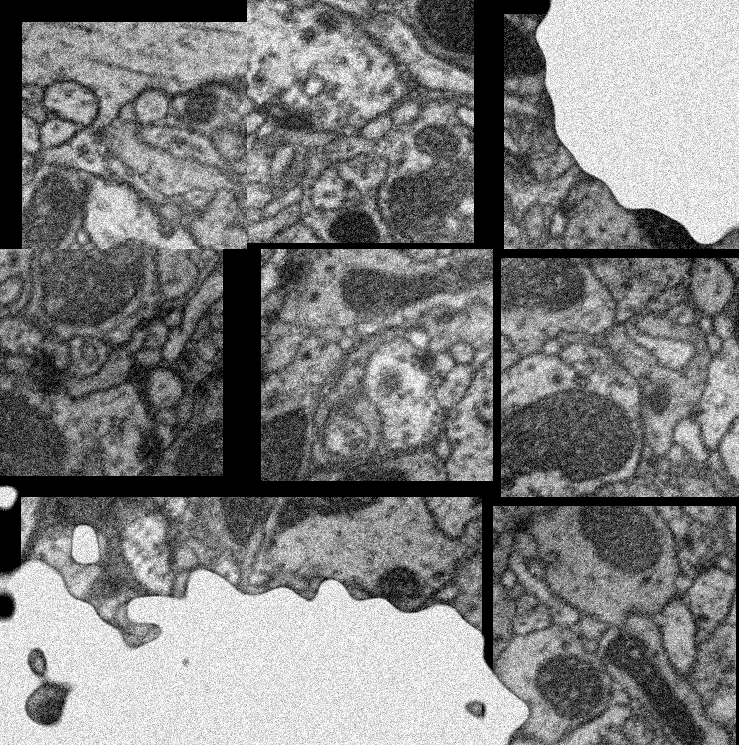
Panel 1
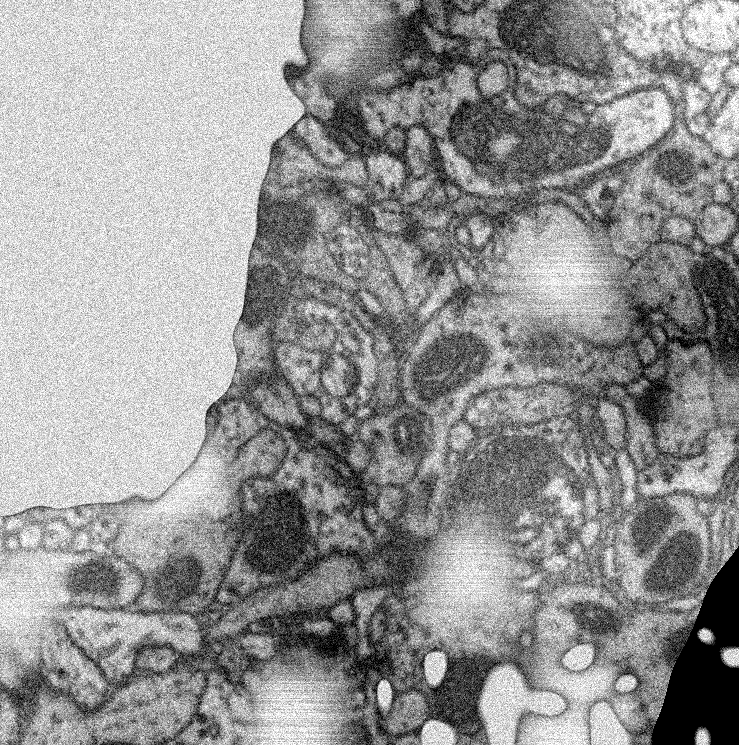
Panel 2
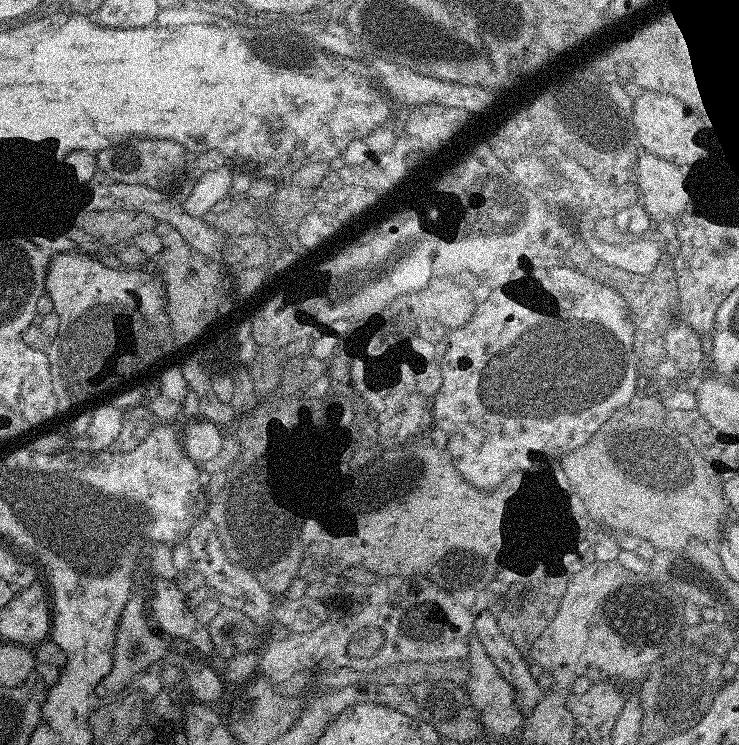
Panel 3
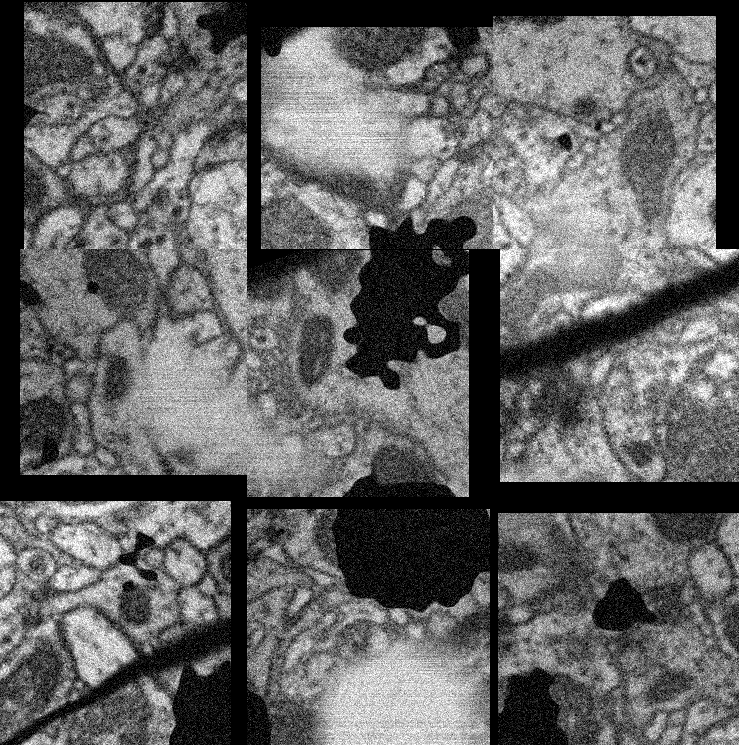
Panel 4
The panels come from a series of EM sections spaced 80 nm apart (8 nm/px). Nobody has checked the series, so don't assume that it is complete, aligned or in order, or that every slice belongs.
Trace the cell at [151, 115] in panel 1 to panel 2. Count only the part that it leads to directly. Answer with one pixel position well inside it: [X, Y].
[716, 223]

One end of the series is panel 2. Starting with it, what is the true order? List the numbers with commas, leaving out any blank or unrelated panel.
2, 4, 1, 3

